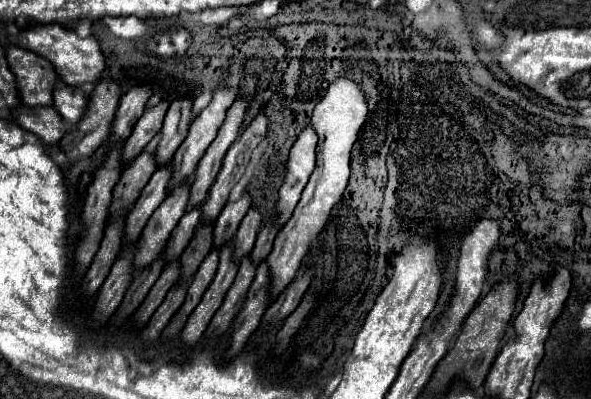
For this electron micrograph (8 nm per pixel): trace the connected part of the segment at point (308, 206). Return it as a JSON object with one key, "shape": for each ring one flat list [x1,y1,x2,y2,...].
{"shape":[[339,75,323,95,323,99,317,103,313,109,311,125,315,125,319,133,319,145,317,145,317,165,315,171,309,177,309,183,303,189,301,201,297,203,293,217,285,223,285,227,279,231,273,251,267,257,269,269,271,269,271,279,273,279,273,297,279,295,289,281,295,277,303,257,309,253,309,247,313,239,319,237,323,231,331,209,341,201,343,191,347,187,349,179,349,155,351,147,359,137,359,131,367,119,367,99,361,89,361,85,347,75]]}

